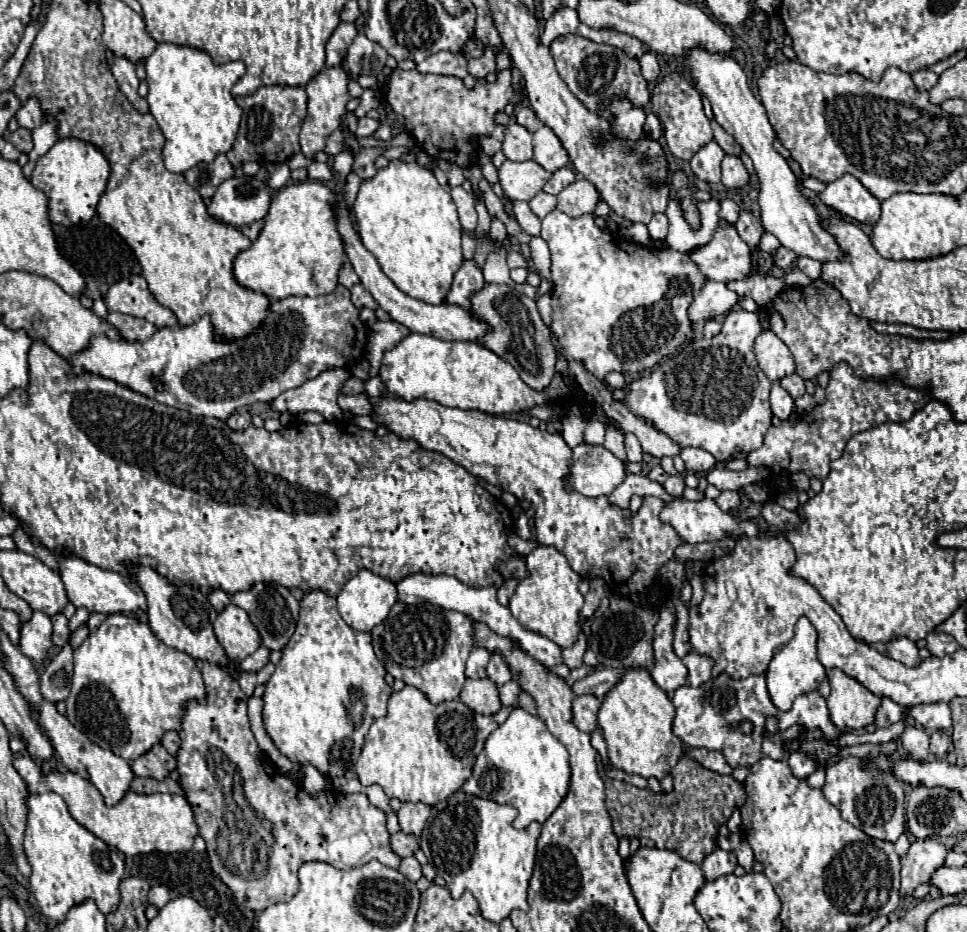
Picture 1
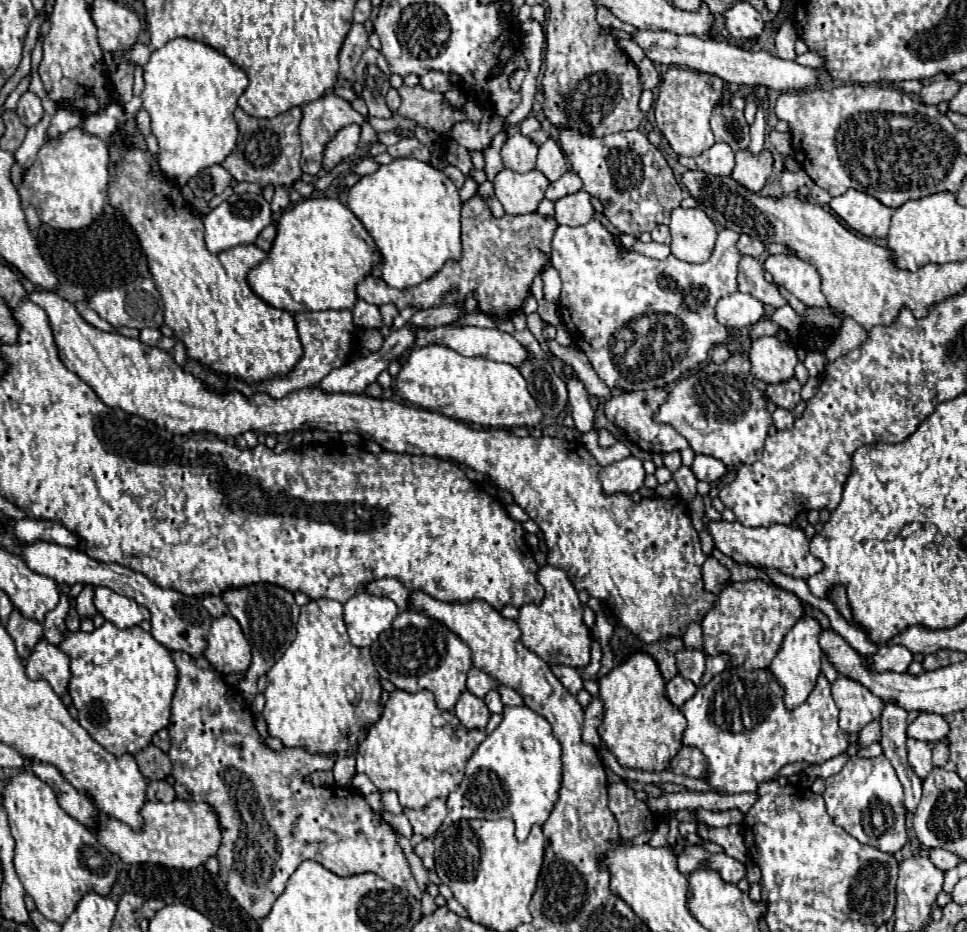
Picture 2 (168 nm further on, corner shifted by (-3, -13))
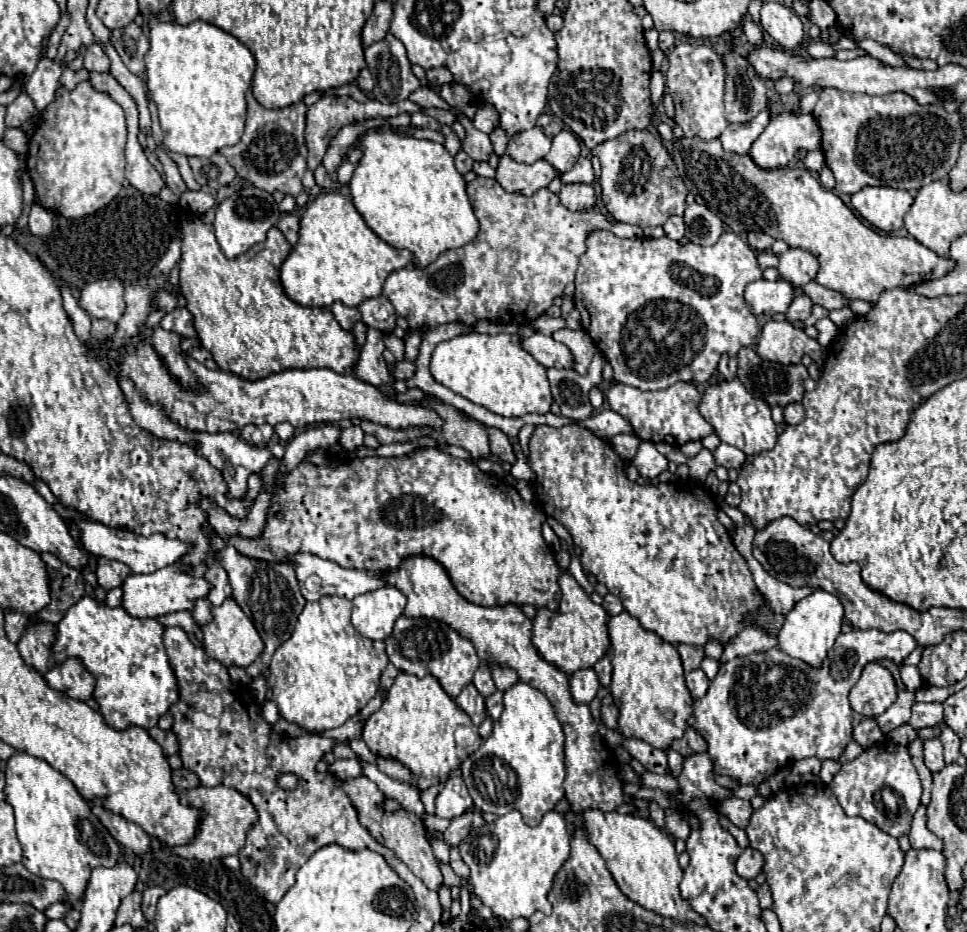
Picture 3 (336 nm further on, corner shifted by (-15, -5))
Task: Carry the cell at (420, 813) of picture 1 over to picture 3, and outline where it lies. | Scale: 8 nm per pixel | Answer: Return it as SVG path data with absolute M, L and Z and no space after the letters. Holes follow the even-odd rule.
M451 777L443 791L435 797L435 815L443 819L455 819L473 805L467 787L461 777Z

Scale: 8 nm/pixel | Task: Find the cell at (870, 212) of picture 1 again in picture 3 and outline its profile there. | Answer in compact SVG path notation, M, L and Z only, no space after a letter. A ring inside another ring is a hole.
M863 187L851 195L851 203L867 223L895 235L903 227L903 215L909 211L913 195L891 187Z

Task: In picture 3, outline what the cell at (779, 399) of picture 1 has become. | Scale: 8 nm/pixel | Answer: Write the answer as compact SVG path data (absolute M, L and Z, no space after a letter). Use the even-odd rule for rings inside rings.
M789 403L785 407L785 413L783 415L785 415L785 421L789 425L797 425L797 423L801 423L805 419L805 409L803 409L801 403Z

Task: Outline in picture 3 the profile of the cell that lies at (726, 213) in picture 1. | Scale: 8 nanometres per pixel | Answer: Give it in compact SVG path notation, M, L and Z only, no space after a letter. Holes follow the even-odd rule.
M595 229L587 237L587 251L579 259L573 301L575 309L581 313L583 329L587 329L595 345L611 363L615 381L637 389L655 391L677 381L705 383L717 369L723 353L737 355L741 347L751 347L755 343L759 327L755 315L743 299L743 291L751 281L761 279L761 273L763 271L757 263L755 251L735 233L723 233L715 245L703 247L695 243L679 245L667 237L621 239L611 231ZM647 341L659 345L663 357L647 357Z

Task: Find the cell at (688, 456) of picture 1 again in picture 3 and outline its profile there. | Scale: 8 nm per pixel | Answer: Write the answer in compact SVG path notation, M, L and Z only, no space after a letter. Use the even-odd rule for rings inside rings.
M721 443L713 451L713 457L715 457L715 463L725 469L741 469L741 465L745 461L745 453L733 445L727 445L727 443Z

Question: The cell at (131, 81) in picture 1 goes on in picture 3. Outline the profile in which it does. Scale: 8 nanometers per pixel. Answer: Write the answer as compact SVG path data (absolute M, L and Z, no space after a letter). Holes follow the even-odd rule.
M131 23L125 29L115 29L111 35L113 35L113 47L121 55L127 69L135 73L139 79L145 79L147 77L145 55L149 51L149 41L143 35L143 31L135 23Z

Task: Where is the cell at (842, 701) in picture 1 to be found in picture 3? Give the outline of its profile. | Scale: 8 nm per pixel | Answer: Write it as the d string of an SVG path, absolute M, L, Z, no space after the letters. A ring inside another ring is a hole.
M867 663L859 681L853 685L849 693L849 701L855 713L863 717L877 717L891 707L897 699L897 687L891 673L877 665Z

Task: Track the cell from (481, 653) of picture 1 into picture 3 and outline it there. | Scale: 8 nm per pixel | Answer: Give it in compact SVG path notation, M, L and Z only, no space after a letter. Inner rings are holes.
M485 663L479 665L479 669L477 669L475 677L473 677L473 685L475 685L477 691L479 691L481 695L485 695L485 697L489 697L491 693L497 691L497 687L495 687L495 683L493 683L493 677L491 677L491 669L489 669Z

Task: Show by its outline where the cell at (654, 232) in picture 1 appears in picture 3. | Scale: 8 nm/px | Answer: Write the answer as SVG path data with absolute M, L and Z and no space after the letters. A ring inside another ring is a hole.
M669 217L667 223L663 225L663 229L665 229L665 235L667 235L669 239L679 241L679 239L685 235L685 223L683 223L683 217Z

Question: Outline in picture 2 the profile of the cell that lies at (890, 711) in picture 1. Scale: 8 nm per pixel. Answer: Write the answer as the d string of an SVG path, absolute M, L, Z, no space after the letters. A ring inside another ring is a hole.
M871 721L869 725L865 725L859 735L857 735L857 745L859 749L863 747L869 747L871 743L877 743L879 741L879 721Z

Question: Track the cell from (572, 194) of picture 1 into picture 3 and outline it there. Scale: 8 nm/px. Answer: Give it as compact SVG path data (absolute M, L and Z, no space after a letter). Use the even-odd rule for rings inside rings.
M583 183L563 185L559 199L569 211L589 211L595 207L595 189L593 185Z

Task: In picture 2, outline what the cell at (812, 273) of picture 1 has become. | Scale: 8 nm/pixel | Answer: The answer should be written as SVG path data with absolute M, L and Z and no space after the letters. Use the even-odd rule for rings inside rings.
M771 255L765 261L765 269L773 275L777 285L783 285L807 307L827 307L827 299L821 293L819 273L811 267L811 263L795 255Z

